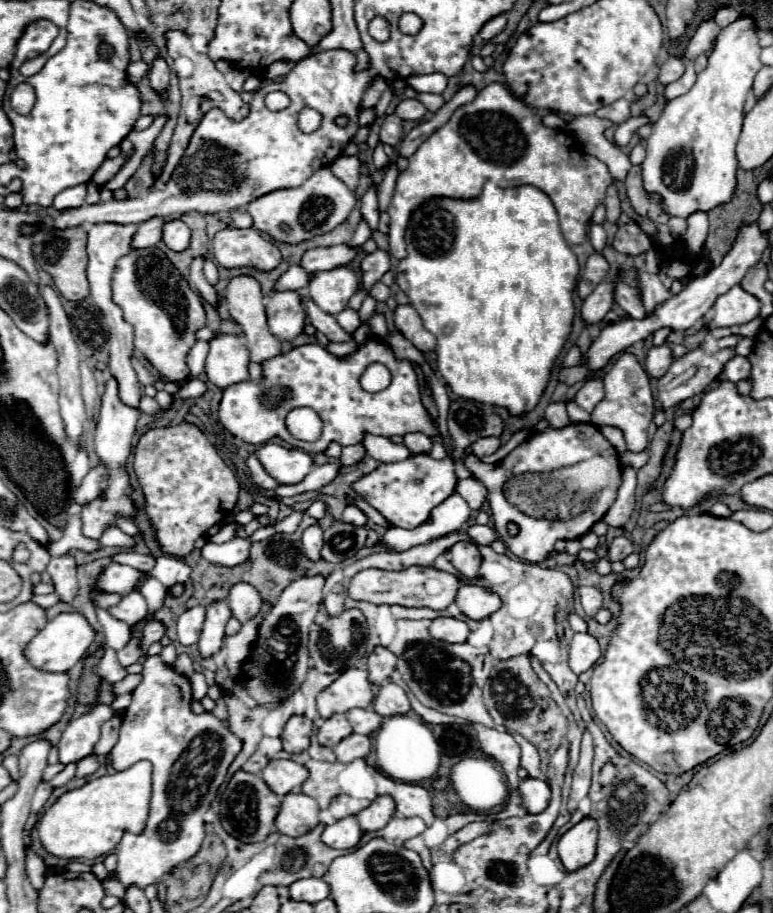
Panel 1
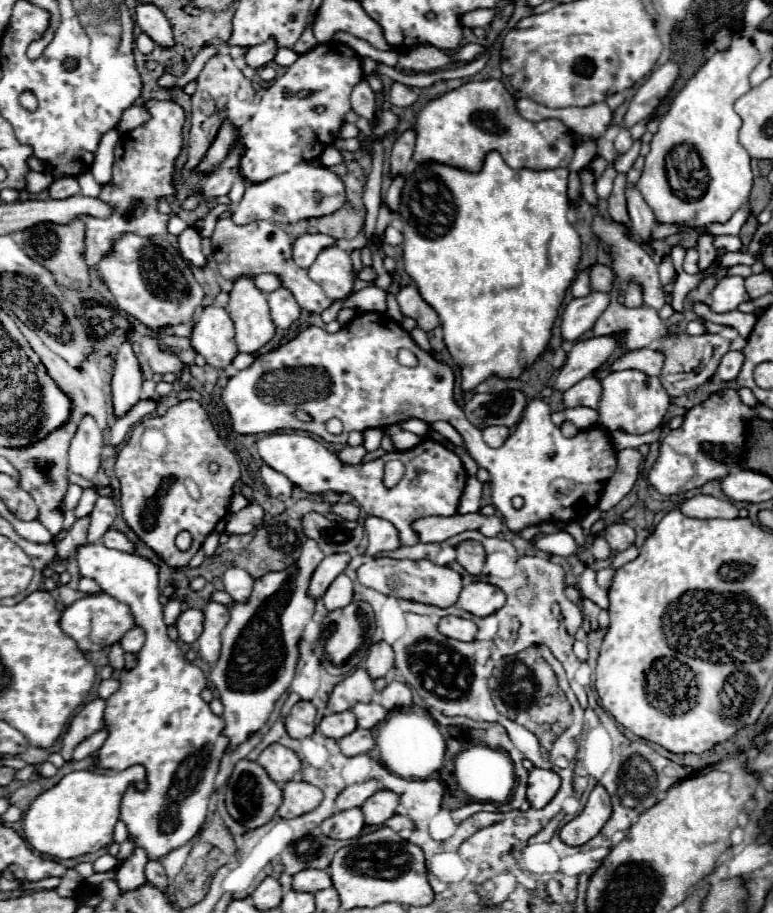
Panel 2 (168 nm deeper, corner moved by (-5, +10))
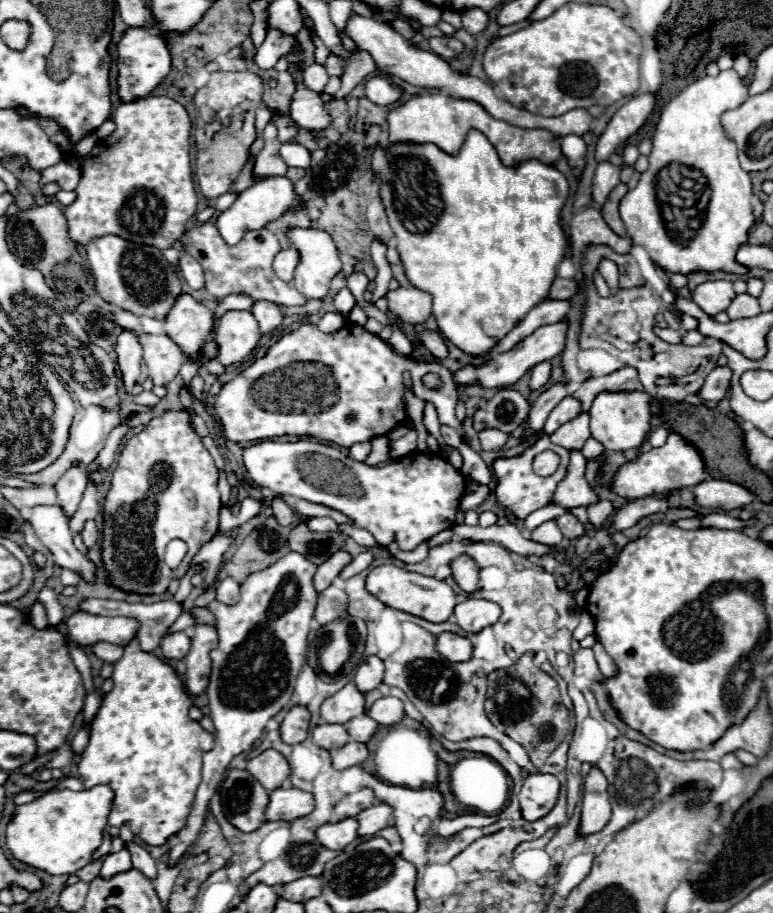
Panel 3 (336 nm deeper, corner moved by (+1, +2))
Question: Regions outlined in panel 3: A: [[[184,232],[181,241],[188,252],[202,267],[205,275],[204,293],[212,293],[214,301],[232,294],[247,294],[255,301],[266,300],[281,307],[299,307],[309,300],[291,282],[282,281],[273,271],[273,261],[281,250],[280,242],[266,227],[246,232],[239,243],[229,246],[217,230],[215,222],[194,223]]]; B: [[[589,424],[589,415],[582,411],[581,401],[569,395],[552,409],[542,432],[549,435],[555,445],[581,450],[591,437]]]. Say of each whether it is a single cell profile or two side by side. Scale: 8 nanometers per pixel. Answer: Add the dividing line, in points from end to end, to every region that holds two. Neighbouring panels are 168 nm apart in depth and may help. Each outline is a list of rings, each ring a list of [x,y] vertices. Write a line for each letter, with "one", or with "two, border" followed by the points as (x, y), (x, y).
A: one
B: two, border (581, 410), (576, 416), (560, 424), (550, 435)

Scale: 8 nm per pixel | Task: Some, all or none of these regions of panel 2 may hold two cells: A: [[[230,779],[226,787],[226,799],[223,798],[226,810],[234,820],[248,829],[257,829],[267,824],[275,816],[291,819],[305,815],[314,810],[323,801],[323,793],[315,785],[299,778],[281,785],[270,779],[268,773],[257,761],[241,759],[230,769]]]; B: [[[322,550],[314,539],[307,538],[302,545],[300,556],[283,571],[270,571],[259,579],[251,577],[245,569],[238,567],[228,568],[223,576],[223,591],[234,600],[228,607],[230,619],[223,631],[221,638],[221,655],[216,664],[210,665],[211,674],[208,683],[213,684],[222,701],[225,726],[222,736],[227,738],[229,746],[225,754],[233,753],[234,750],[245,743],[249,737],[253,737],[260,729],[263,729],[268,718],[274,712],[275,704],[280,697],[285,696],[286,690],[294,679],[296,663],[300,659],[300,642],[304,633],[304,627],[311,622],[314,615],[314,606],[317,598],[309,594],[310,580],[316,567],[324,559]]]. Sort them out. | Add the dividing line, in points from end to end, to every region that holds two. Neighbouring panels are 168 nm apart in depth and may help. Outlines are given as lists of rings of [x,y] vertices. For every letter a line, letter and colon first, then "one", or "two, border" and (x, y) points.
A: two, border (282, 785), (280, 787), (281, 802), (276, 811), (277, 815)
B: two, border (255, 579), (252, 590), (246, 600), (243, 603), (235, 602)

